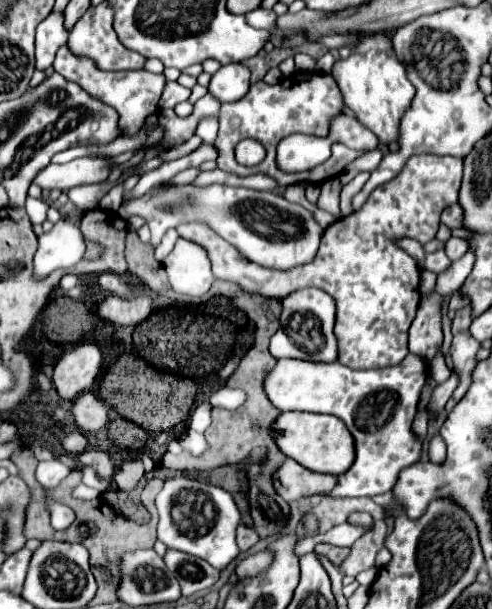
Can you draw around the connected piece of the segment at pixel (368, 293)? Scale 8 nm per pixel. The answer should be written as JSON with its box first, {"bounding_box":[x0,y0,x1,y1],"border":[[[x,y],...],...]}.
{"bounding_box":[177,155,463,369],"border":[[[413,155],[395,179],[377,187],[369,195],[367,203],[359,211],[335,221],[333,225],[329,225],[325,229],[325,233],[321,237],[319,251],[317,251],[317,255],[313,257],[311,263],[297,265],[297,267],[291,267],[287,271],[261,267],[261,265],[241,257],[241,253],[233,245],[229,245],[225,239],[215,235],[203,223],[181,225],[181,227],[177,227],[177,233],[183,239],[201,245],[209,253],[209,259],[211,259],[211,265],[213,265],[213,275],[217,279],[233,281],[233,283],[245,287],[245,291],[253,291],[253,293],[261,293],[265,297],[277,297],[277,299],[283,299],[291,291],[297,291],[297,289],[303,289],[303,287],[317,287],[317,289],[327,291],[337,303],[335,335],[337,335],[337,341],[339,341],[339,363],[343,363],[351,369],[391,367],[391,365],[399,365],[405,359],[405,353],[409,353],[407,331],[409,331],[409,327],[415,319],[417,305],[419,305],[419,299],[421,299],[419,297],[421,267],[417,265],[417,261],[411,255],[407,255],[403,249],[399,249],[395,245],[395,239],[409,237],[419,241],[422,245],[433,240],[437,229],[439,229],[441,211],[445,207],[457,203],[461,173],[463,173],[463,159],[459,159],[459,157]]]}

